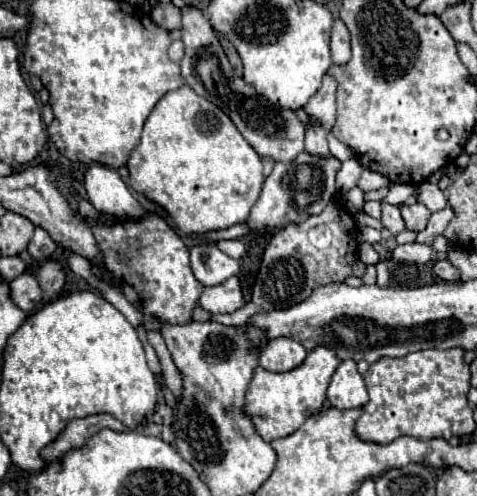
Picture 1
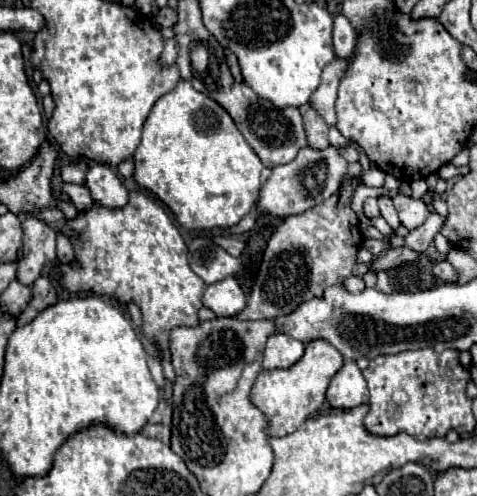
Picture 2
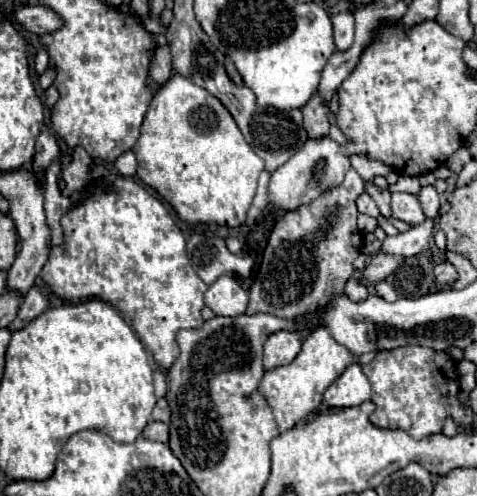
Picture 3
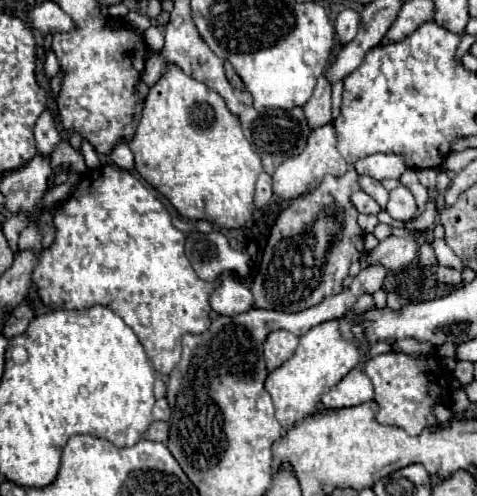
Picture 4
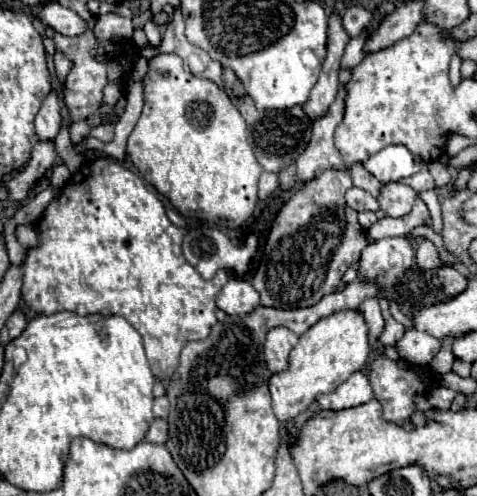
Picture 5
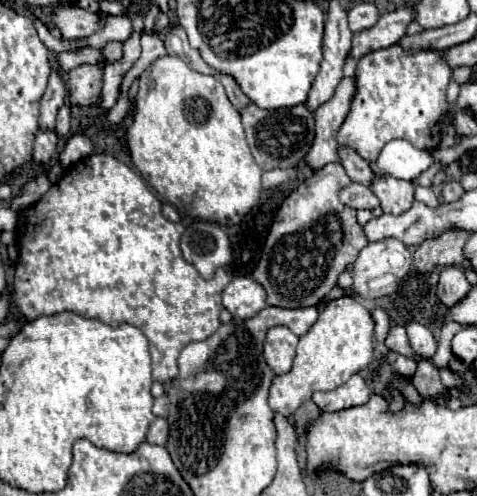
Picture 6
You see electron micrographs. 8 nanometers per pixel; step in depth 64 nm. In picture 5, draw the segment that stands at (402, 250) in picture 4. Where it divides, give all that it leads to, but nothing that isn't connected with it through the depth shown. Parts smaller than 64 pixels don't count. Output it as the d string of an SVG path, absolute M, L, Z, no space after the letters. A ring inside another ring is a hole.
M384 238L368 244L360 258L360 274L374 278L380 288L392 286L414 262L412 242L406 238Z

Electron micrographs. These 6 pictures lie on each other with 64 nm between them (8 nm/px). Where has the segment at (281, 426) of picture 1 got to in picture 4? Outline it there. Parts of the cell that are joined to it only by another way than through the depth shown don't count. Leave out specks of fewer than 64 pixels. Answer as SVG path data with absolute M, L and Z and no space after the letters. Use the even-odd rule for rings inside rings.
M338 320L322 322L310 328L304 336L300 336L300 344L294 356L280 368L272 370L264 382L266 392L272 396L276 418L282 424L282 428L290 428L296 422L310 416L320 404L320 396L328 392L332 386L336 386L360 362L362 362L360 346L342 340L338 332Z

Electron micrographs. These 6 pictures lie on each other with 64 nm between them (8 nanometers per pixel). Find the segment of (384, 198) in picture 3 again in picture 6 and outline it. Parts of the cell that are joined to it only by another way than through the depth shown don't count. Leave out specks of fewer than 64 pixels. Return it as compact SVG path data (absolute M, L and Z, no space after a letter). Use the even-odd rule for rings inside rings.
M340 148L340 158L342 158L342 166L344 166L344 170L346 170L346 174L350 176L352 182L358 182L358 184L364 184L364 186L372 184L374 174L372 174L368 162L362 160L354 150Z

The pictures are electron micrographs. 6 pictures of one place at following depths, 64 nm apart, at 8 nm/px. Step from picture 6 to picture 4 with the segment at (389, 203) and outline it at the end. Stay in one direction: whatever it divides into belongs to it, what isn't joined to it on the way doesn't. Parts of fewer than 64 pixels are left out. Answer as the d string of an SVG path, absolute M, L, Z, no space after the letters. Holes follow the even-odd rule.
M398 186L390 192L390 200L388 200L388 206L386 206L386 212L394 218L394 220L404 220L404 222L410 222L410 220L416 220L416 200L414 196L410 194L408 188L404 186Z

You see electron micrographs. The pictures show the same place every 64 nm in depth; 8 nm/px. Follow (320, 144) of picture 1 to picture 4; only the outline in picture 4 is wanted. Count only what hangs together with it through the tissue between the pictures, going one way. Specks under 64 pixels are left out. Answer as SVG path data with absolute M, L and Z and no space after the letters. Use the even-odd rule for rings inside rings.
M322 76L314 88L312 98L304 106L304 114L308 120L310 130L320 128L324 124L332 122L332 106L330 106L330 82Z

